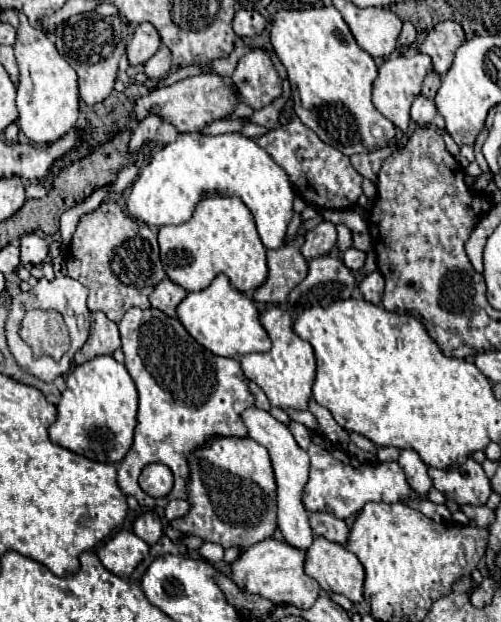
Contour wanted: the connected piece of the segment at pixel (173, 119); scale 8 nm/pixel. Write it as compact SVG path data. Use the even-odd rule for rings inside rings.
M199 74L185 80L179 80L171 86L161 86L151 90L147 96L137 98L133 106L135 122L141 122L149 112L161 116L165 122L171 122L177 132L199 132L205 124L213 120L227 118L237 104L237 92L231 84L225 84L219 74Z

